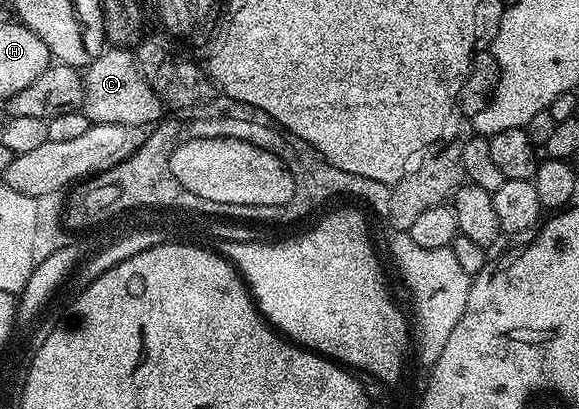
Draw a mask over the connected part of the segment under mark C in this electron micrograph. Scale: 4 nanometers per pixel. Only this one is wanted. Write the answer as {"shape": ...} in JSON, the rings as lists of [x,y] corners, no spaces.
{"shape":[[[104,49],[103,54],[97,56],[97,60],[93,60],[91,65],[86,67],[83,87],[85,96],[81,109],[93,124],[112,122],[128,128],[147,128],[164,117],[165,103],[139,71],[139,63],[130,49]]]}

